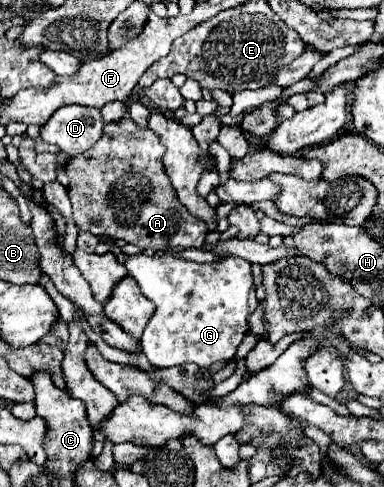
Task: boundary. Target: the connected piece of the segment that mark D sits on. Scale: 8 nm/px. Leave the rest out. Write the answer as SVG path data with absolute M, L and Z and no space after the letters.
M61 106L61 110L57 110L45 126L41 126L41 138L59 146L63 154L73 158L89 150L101 138L101 130L103 120L99 108Z

